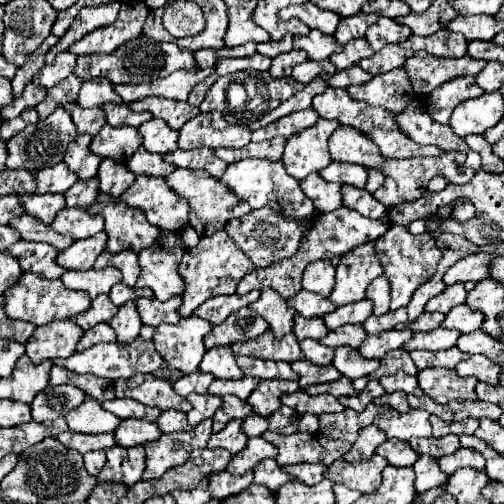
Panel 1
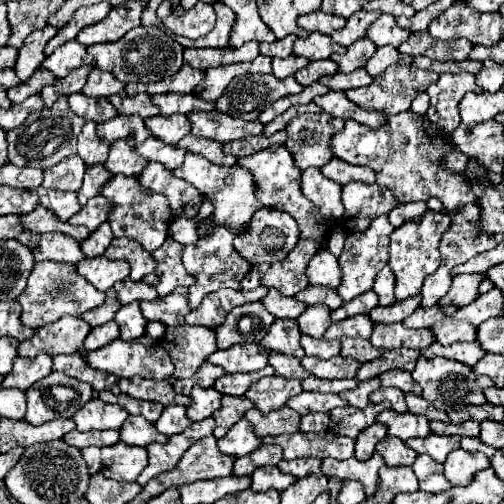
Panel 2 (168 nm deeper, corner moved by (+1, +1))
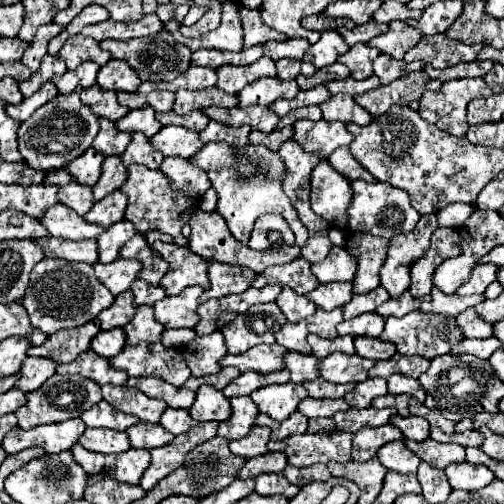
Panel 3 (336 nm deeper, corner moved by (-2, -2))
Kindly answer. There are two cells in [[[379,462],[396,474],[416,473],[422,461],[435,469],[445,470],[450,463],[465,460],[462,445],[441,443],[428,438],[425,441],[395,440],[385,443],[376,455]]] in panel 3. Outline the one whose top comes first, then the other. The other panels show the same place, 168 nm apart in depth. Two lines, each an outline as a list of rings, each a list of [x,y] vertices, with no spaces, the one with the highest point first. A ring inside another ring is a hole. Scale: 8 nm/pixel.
[[[430,438],[420,442],[411,440],[404,442],[421,461],[426,461],[435,469],[445,470],[450,463],[464,461],[466,457],[465,448],[455,443],[441,443]]]
[[[404,440],[385,443],[376,455],[379,462],[396,474],[416,473],[421,459],[406,447]]]

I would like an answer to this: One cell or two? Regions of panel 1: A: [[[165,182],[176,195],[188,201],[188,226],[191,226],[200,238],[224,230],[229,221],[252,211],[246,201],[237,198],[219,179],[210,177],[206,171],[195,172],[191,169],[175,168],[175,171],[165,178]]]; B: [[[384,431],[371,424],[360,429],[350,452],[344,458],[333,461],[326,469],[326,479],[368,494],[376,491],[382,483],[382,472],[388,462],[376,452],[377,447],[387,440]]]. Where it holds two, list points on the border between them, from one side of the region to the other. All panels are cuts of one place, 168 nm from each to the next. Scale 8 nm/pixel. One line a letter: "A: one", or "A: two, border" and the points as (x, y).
A: one
B: two, border (376, 452), (360, 461), (343, 460)

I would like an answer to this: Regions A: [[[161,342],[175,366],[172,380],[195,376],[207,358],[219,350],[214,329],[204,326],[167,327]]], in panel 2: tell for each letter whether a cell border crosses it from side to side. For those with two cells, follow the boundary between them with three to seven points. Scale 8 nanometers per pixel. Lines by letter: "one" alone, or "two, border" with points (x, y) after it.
A: one

